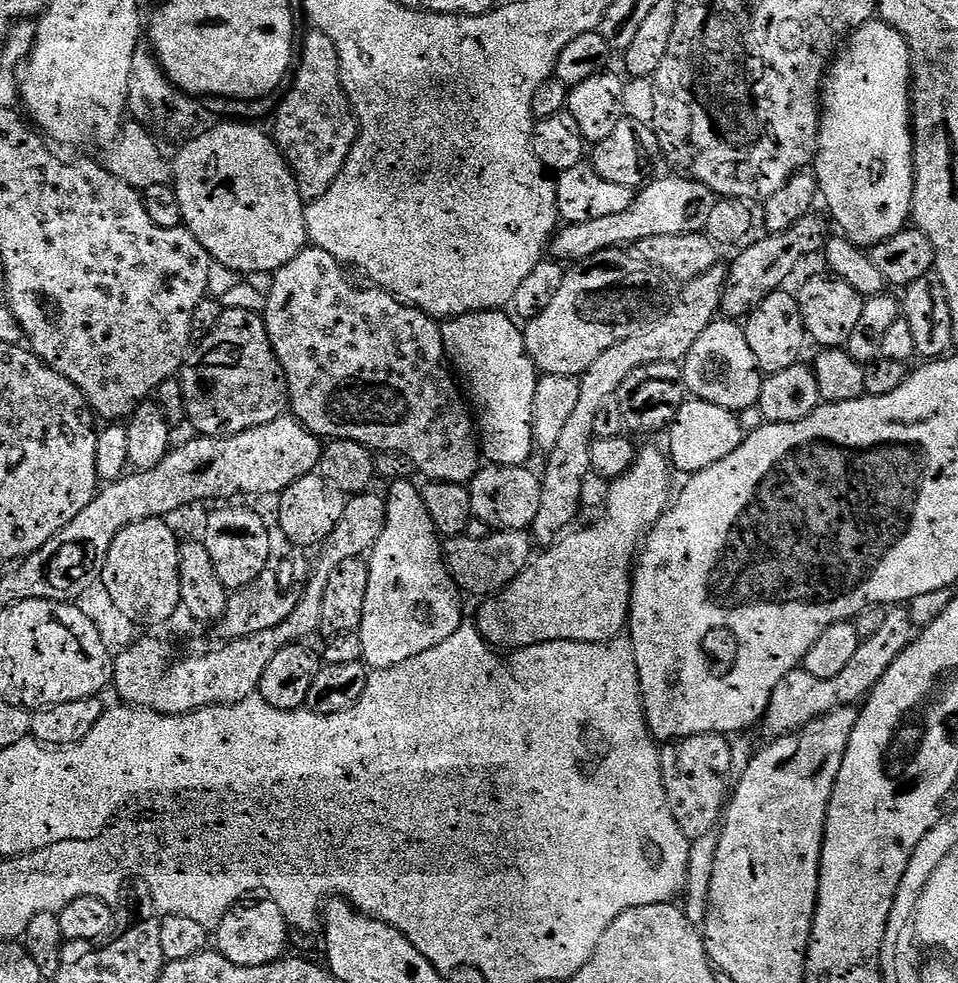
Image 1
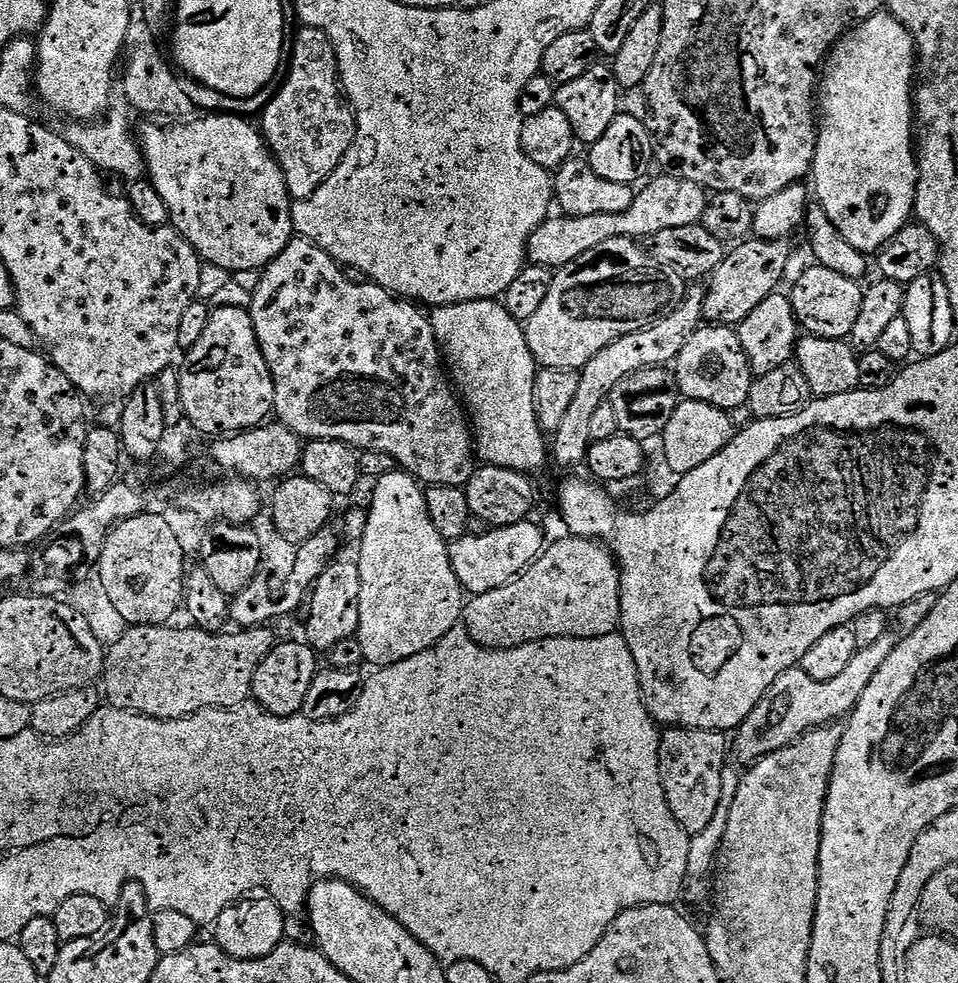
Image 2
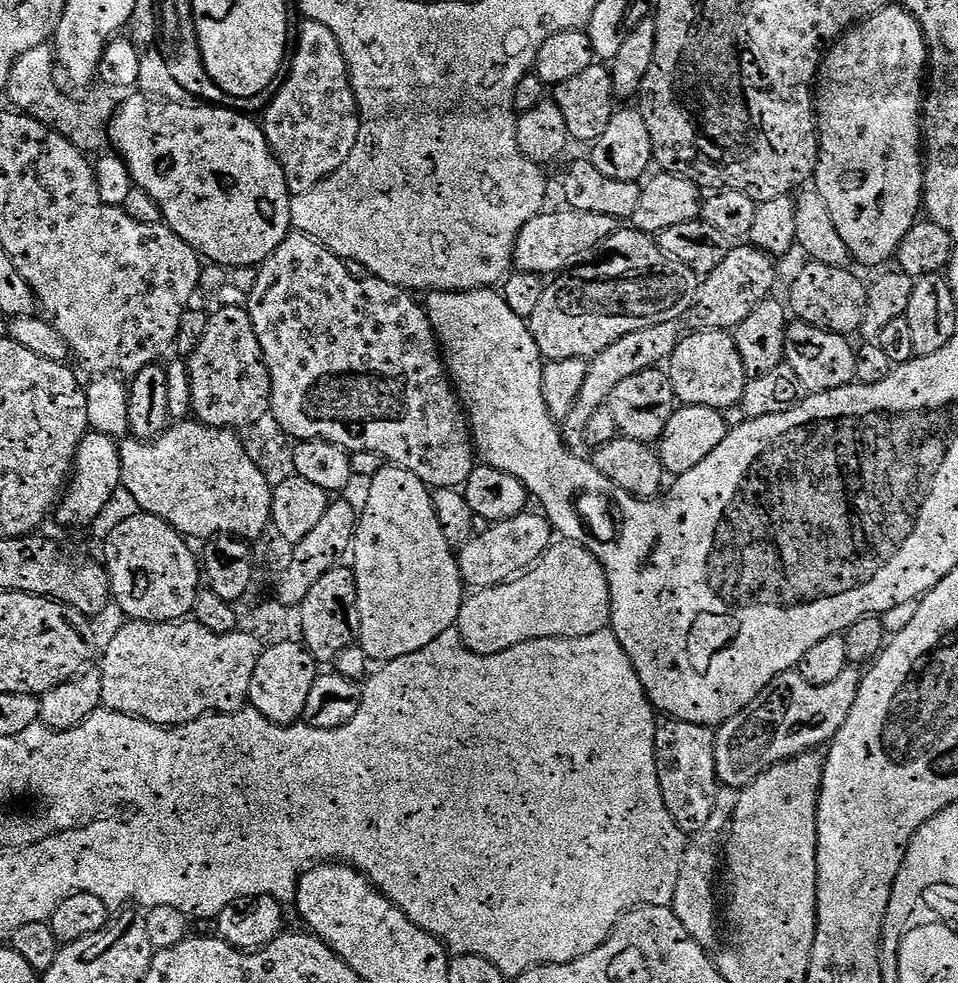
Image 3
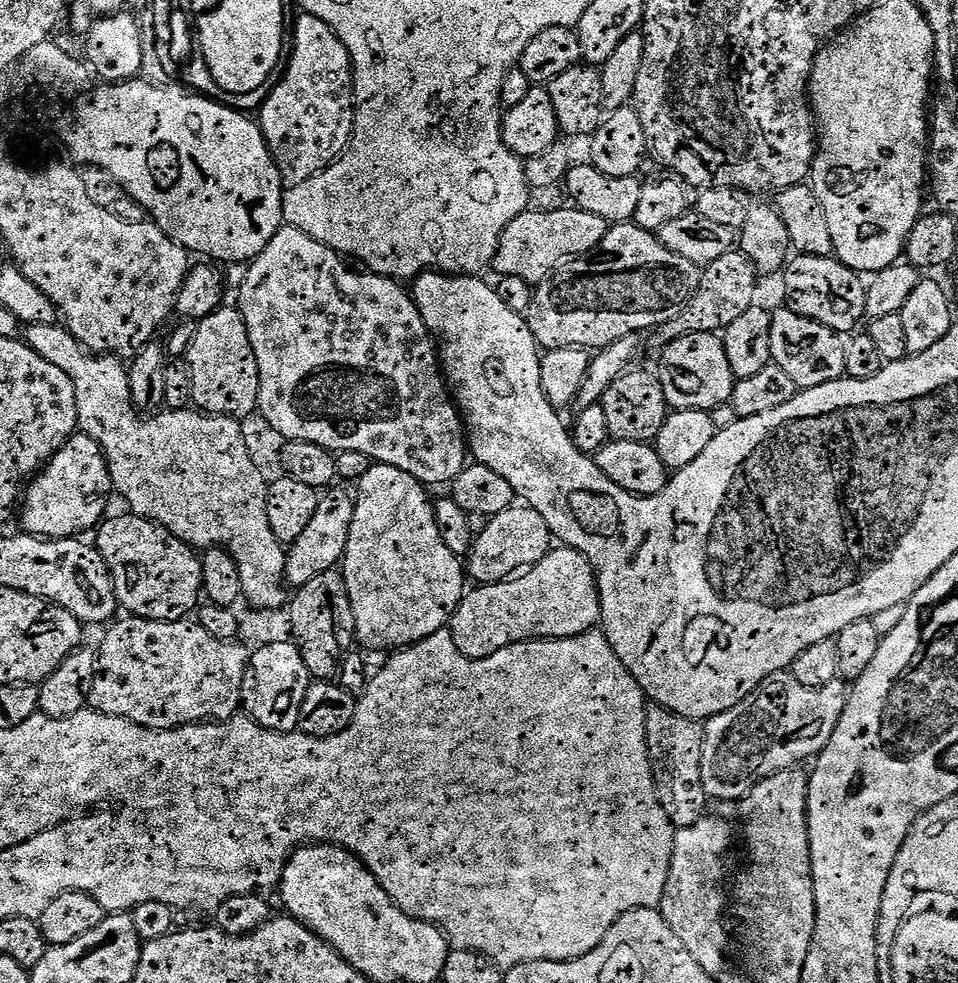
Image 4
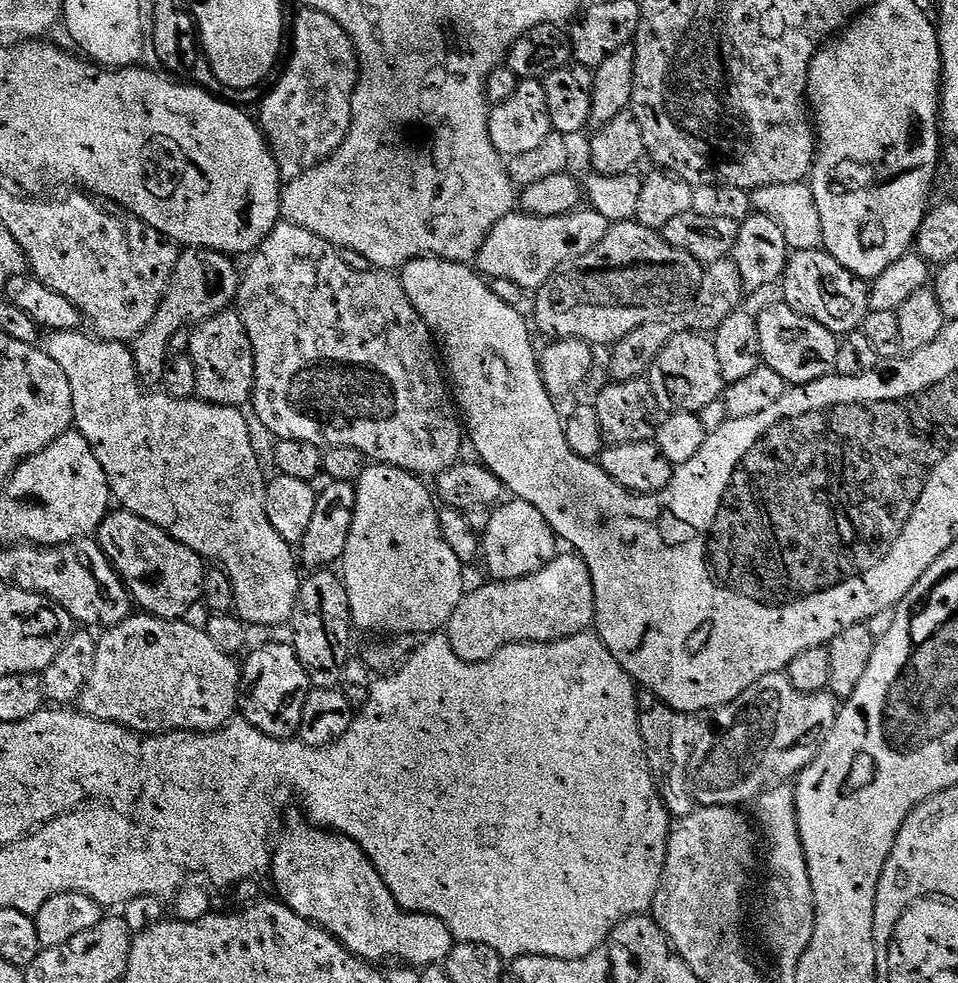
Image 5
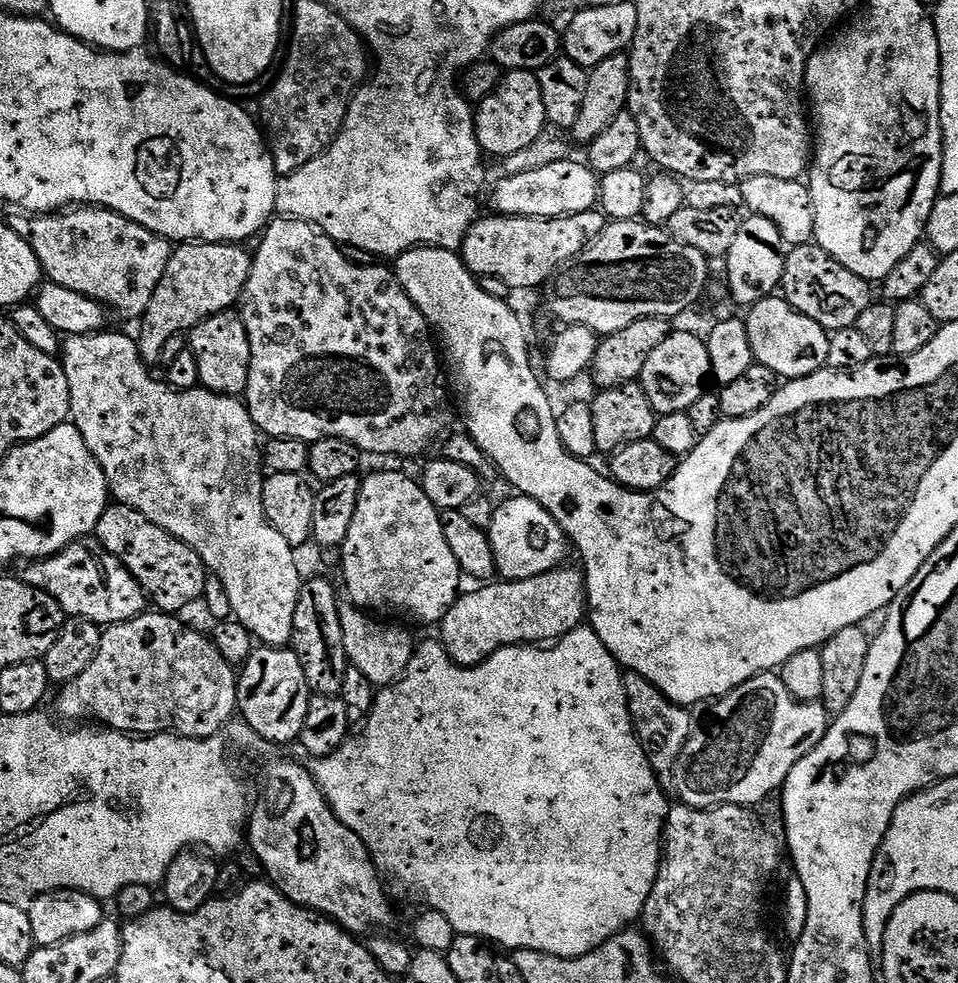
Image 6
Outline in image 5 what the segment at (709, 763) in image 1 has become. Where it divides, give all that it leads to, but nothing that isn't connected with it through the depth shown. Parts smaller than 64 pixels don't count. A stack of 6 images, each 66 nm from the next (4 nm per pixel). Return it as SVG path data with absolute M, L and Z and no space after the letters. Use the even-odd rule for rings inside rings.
M645 691L640 696L640 729L648 765L662 802L672 818L690 814L698 807L698 801L690 791L690 769L692 757L696 755L698 737L698 724L692 720L695 719L689 713L674 710L652 692Z

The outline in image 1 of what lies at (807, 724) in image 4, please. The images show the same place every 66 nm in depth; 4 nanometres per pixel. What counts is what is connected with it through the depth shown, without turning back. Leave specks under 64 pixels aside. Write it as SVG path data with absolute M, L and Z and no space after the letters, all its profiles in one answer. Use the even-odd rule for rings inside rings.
M893 607L886 614L886 622L881 629L861 639L858 654L854 654L852 661L835 678L814 678L814 674L803 670L786 674L786 678L778 682L768 708L764 711L762 728L769 732L769 737L785 736L834 710L859 705L880 681L882 674L890 670L894 658L898 658L898 654L902 654L902 650L906 650L917 635L916 623L910 618L907 607Z

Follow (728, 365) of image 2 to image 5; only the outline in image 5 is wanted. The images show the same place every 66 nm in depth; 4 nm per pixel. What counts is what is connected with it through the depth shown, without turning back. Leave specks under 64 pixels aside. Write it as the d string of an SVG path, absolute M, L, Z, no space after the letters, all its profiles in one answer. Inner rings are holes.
M679 332L674 338L670 338L670 342L666 342L666 346L662 350L662 354L658 354L658 358L654 361L651 368L648 369L646 373L646 379L649 384L651 384L654 390L654 398L658 398L658 404L660 406L661 413L671 414L677 412L690 412L690 413L703 413L703 408L708 408L712 403L719 401L723 397L724 389L726 383L724 380L724 375L722 374L722 365L718 363L718 350L716 349L715 343L707 335L701 334L699 332Z

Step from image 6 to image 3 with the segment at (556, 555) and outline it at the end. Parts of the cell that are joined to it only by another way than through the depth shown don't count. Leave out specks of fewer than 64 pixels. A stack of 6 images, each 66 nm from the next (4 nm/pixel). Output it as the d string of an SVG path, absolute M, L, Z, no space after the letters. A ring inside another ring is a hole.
M525 510L521 516L497 520L484 533L473 535L459 549L460 576L469 589L493 588L523 576L543 558L554 543L554 529L548 517L539 511Z

